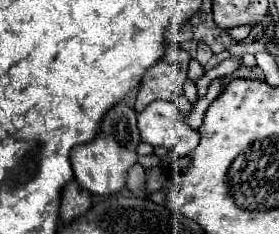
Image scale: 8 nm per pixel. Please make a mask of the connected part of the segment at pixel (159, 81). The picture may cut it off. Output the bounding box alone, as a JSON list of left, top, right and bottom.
[135,42,191,112]

